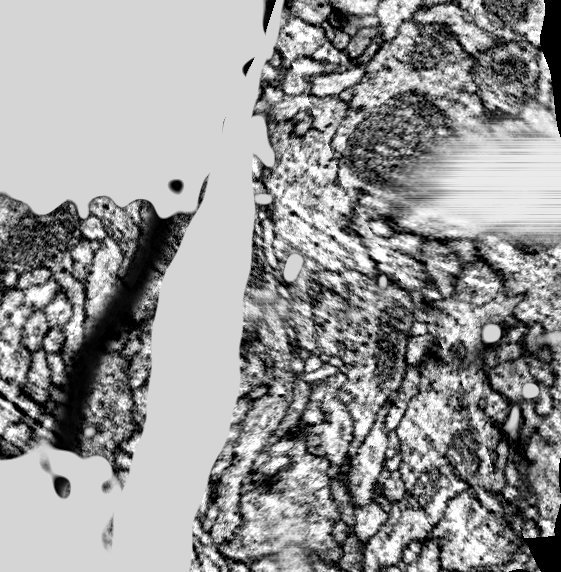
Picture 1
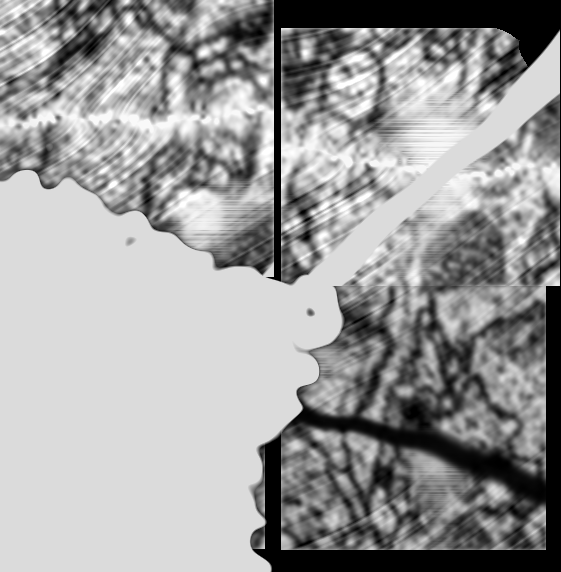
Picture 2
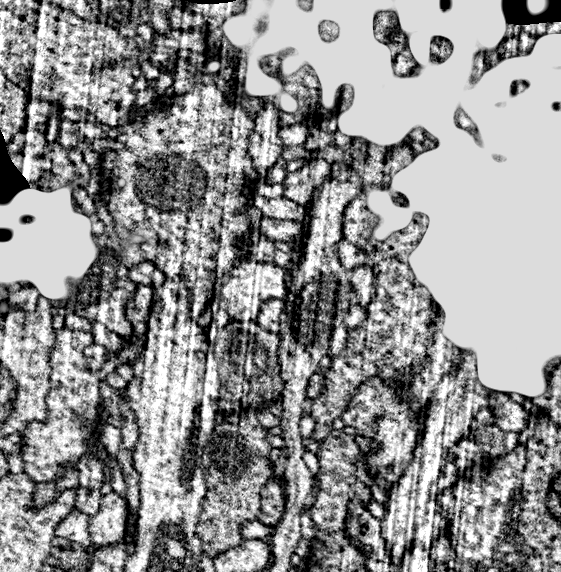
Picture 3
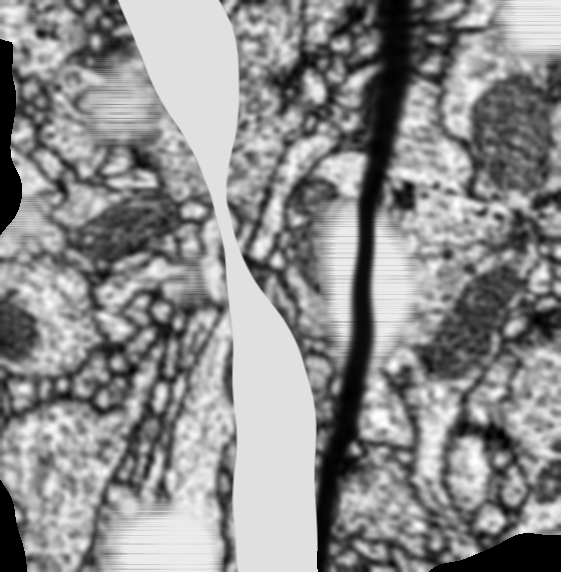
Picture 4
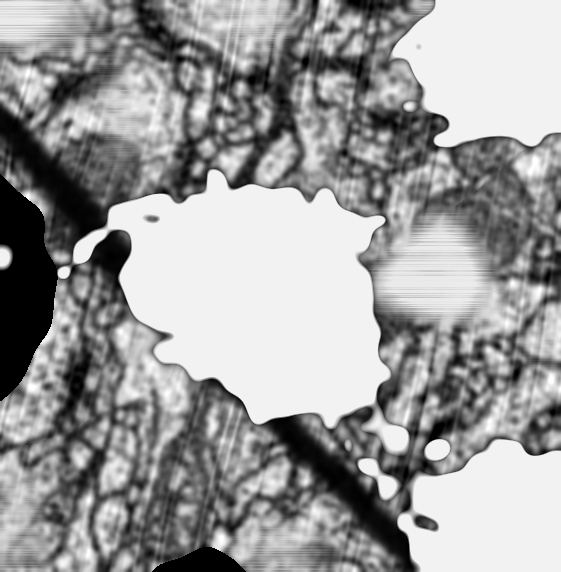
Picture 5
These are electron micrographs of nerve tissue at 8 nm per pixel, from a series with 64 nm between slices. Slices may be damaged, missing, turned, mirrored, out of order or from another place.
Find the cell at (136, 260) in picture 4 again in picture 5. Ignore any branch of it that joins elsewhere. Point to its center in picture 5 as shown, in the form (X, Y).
(60, 257)

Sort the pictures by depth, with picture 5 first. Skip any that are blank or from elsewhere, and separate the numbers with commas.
5, 3, 2, 1, 4

